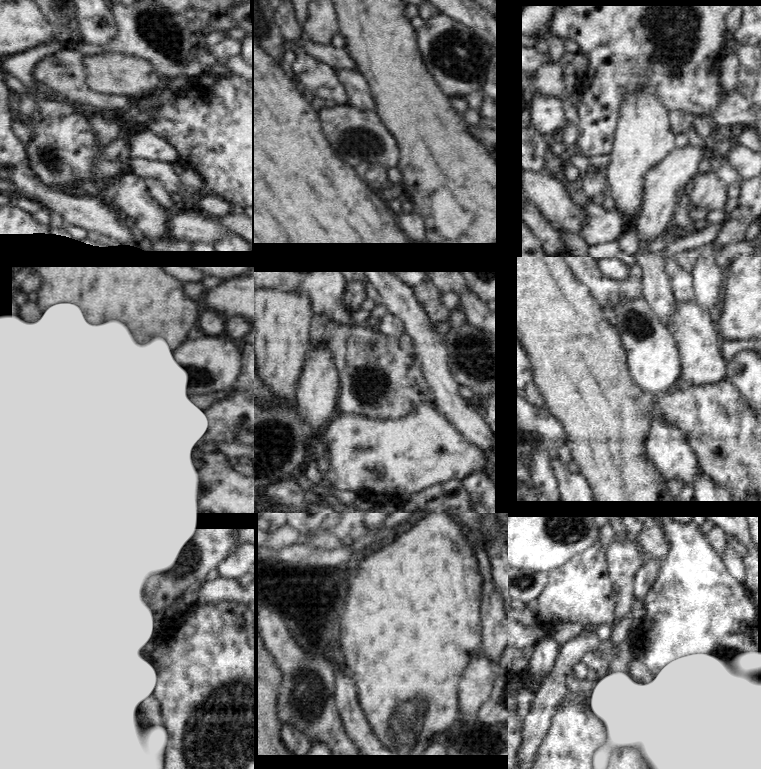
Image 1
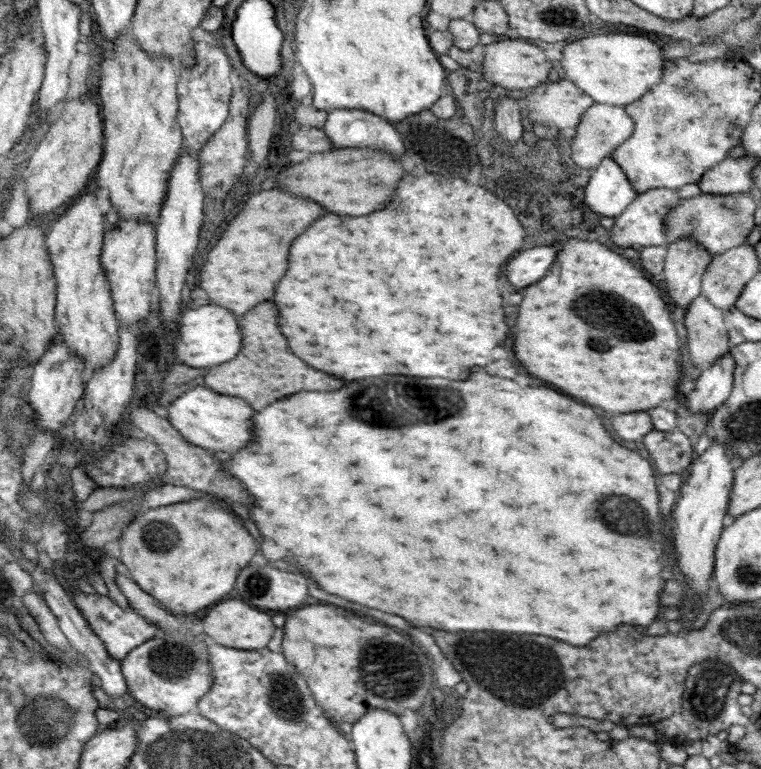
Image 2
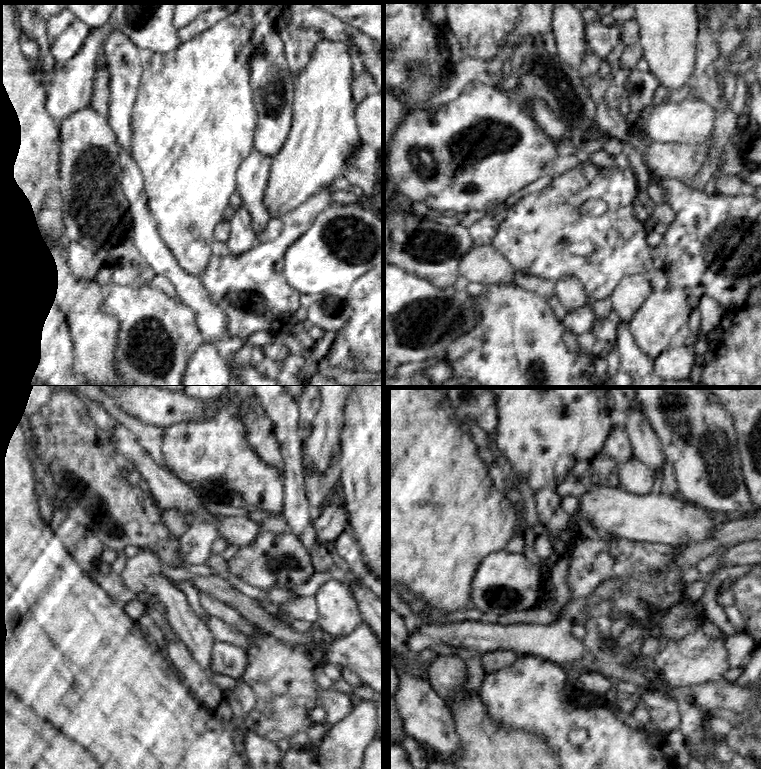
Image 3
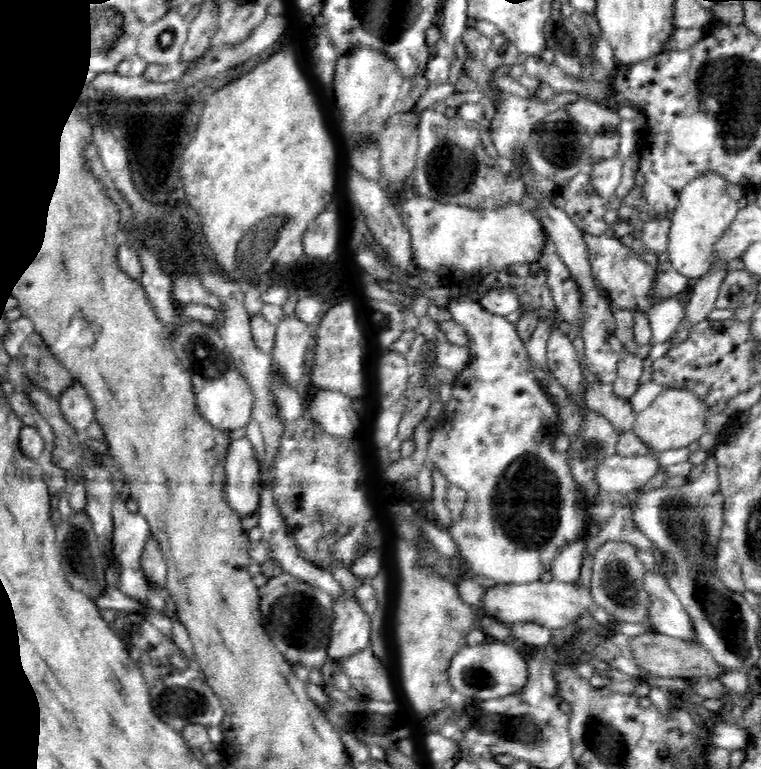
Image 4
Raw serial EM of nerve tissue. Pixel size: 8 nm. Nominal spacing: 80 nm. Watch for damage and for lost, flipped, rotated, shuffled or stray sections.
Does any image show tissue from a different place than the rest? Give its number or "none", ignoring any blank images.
2

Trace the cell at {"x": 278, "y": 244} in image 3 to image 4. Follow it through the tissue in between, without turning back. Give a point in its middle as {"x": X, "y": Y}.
{"x": 338, "y": 368}

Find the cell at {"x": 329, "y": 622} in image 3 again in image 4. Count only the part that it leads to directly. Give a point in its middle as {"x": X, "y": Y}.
{"x": 350, "y": 633}

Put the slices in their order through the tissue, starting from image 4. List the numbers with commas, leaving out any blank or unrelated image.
4, 1, 3

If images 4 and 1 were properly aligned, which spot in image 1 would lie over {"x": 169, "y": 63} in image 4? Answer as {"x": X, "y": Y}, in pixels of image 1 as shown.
{"x": 316, "y": 534}

